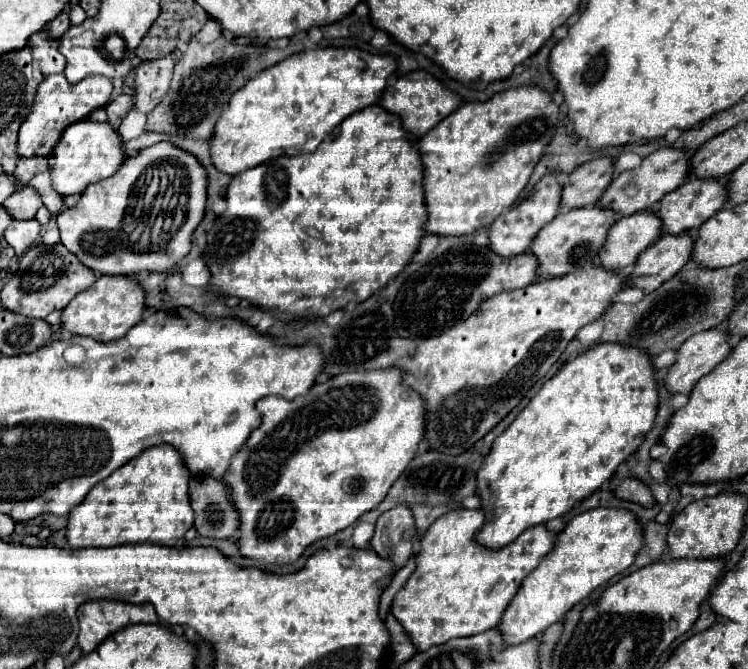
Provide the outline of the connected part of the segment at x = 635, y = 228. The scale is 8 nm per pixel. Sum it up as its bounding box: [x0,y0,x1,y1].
[597,211,661,271]

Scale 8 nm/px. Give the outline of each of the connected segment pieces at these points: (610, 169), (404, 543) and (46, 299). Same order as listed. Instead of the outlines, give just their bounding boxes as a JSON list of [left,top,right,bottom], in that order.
[[561,157,615,209],[371,505,415,575],[1,245,95,319]]

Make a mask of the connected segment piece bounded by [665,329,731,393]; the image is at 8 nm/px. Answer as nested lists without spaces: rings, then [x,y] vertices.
[[[709,329],[689,337],[677,349],[677,361],[665,375],[667,391],[691,393],[693,385],[731,353],[727,339],[729,335],[719,329]]]

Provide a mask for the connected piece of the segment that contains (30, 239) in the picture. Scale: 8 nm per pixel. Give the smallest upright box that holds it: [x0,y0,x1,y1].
[5,219,41,255]

